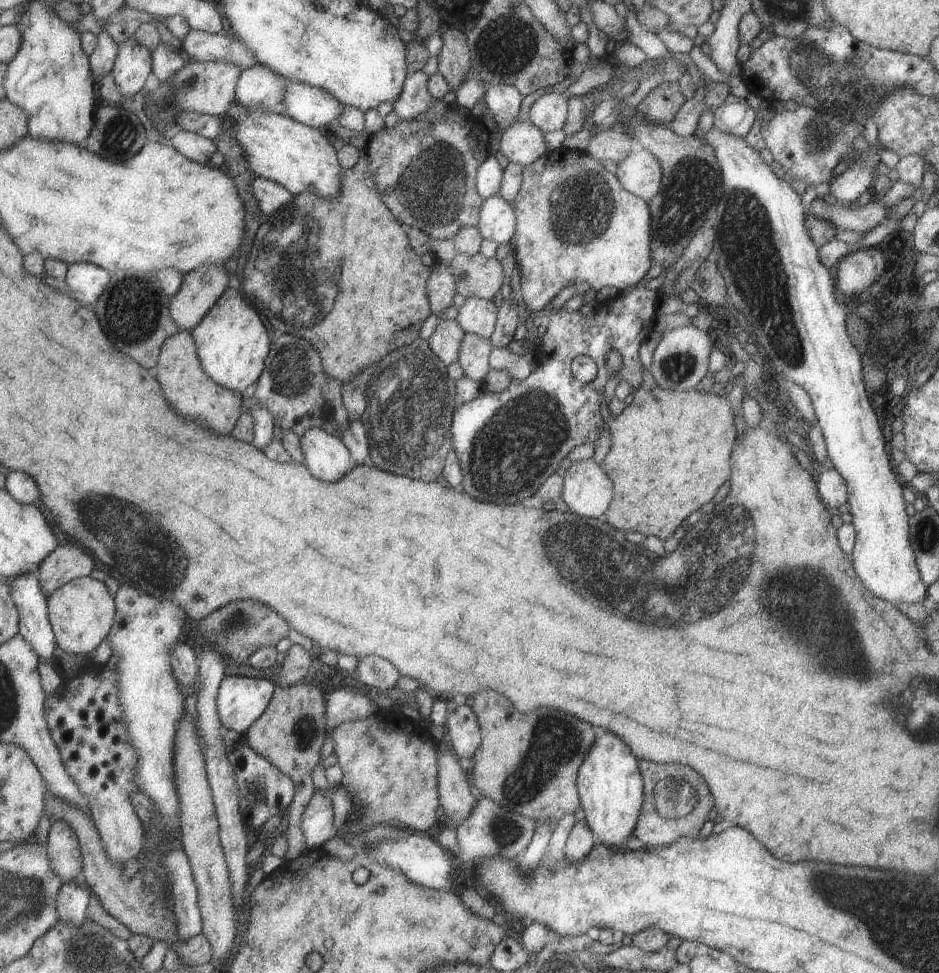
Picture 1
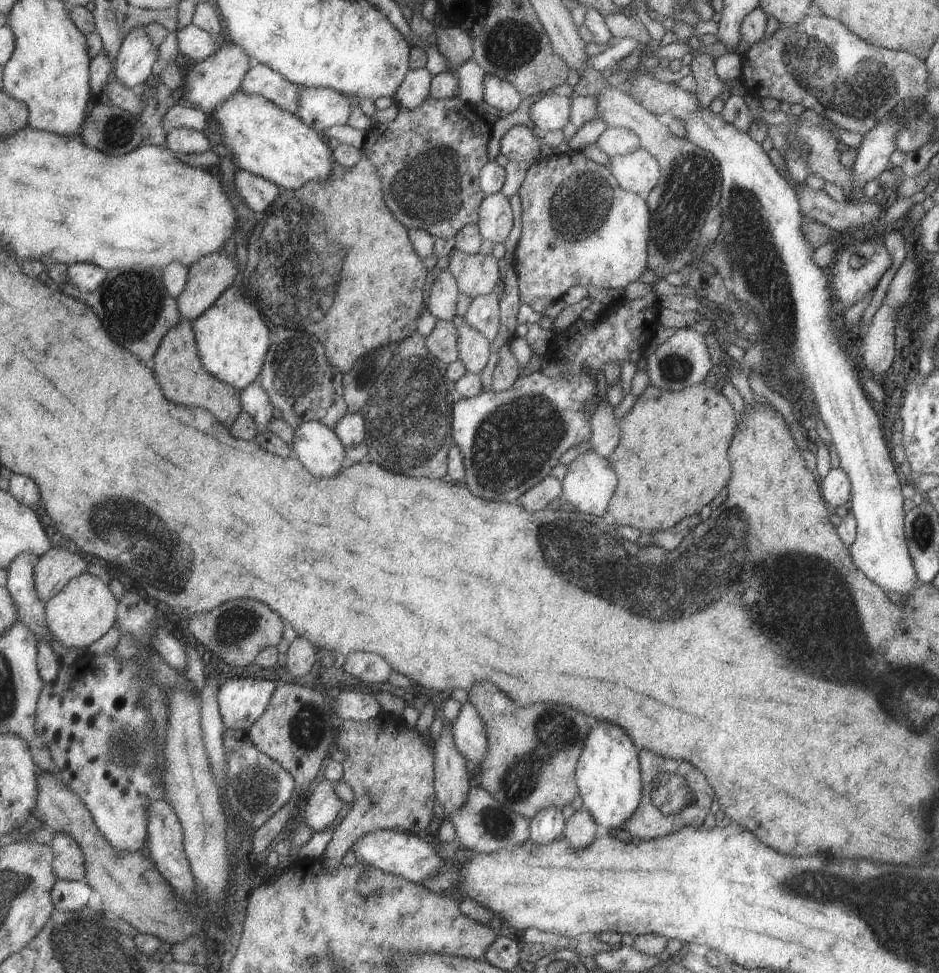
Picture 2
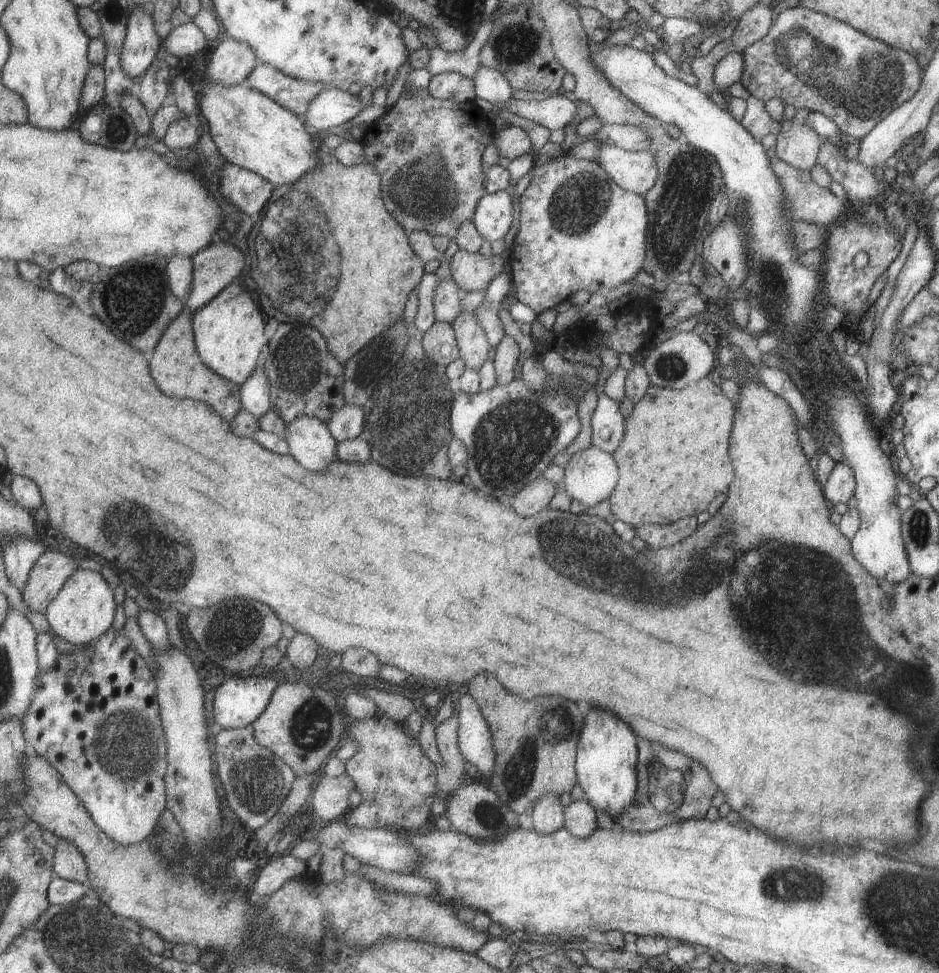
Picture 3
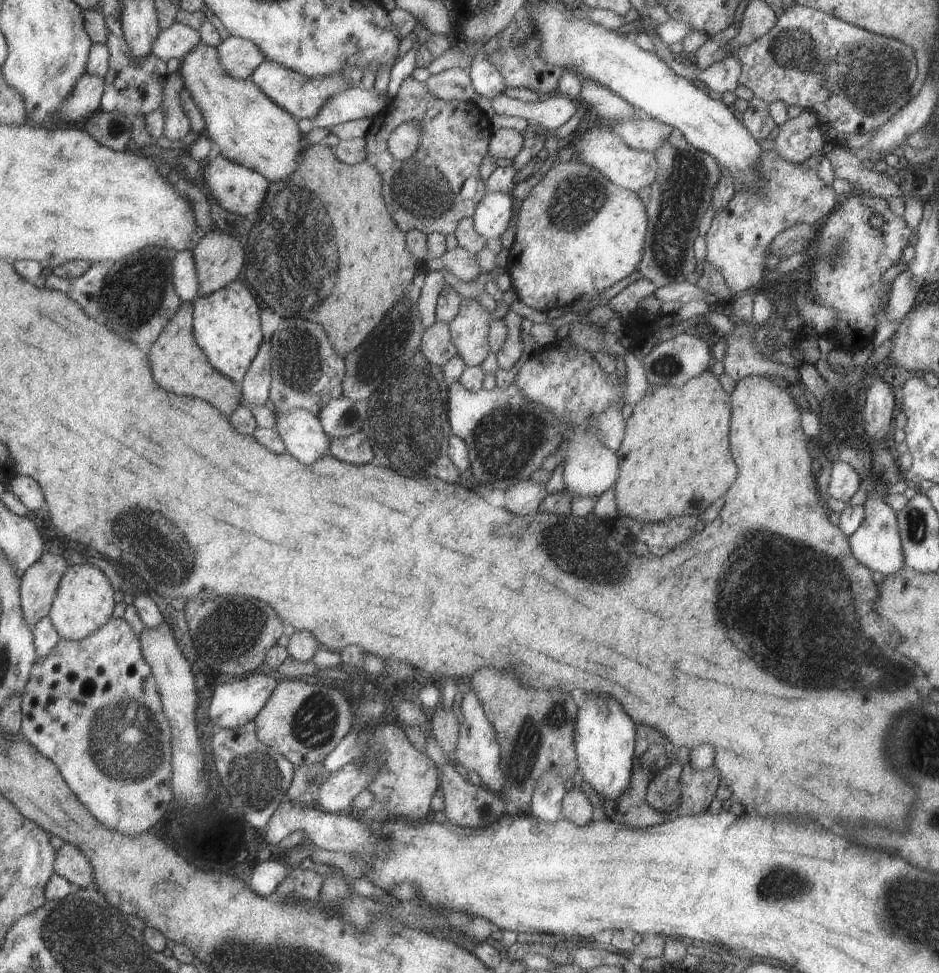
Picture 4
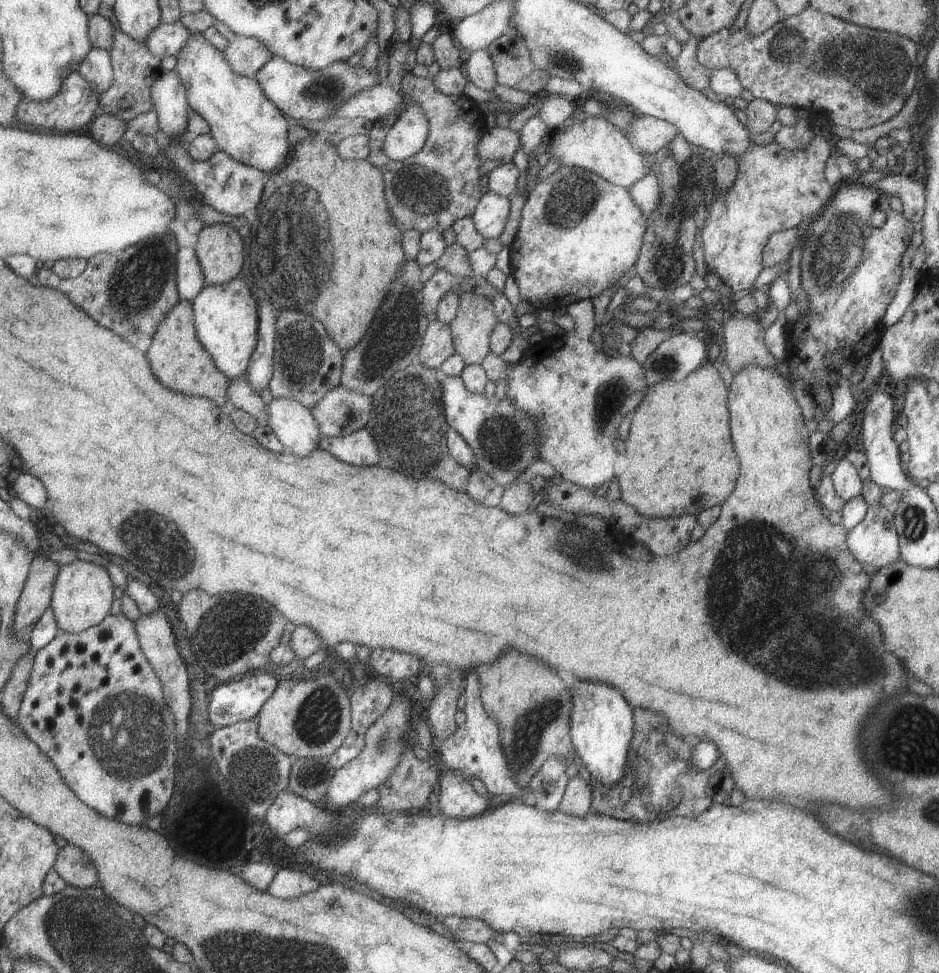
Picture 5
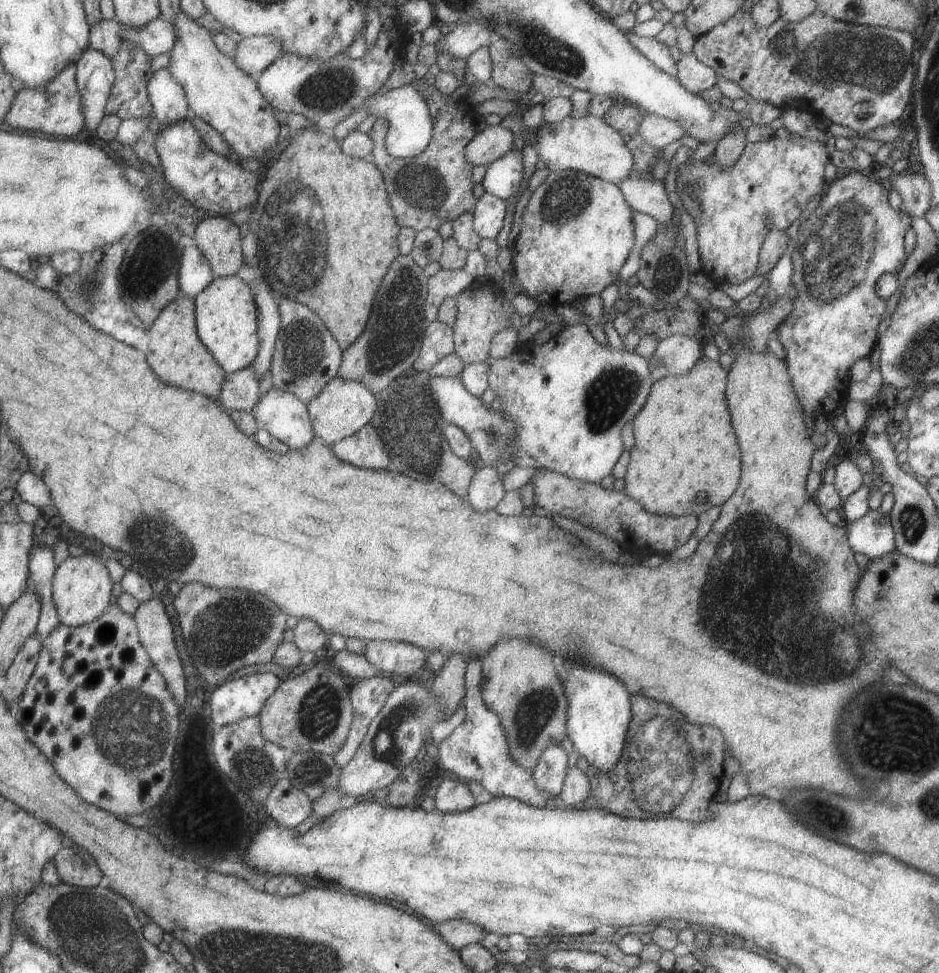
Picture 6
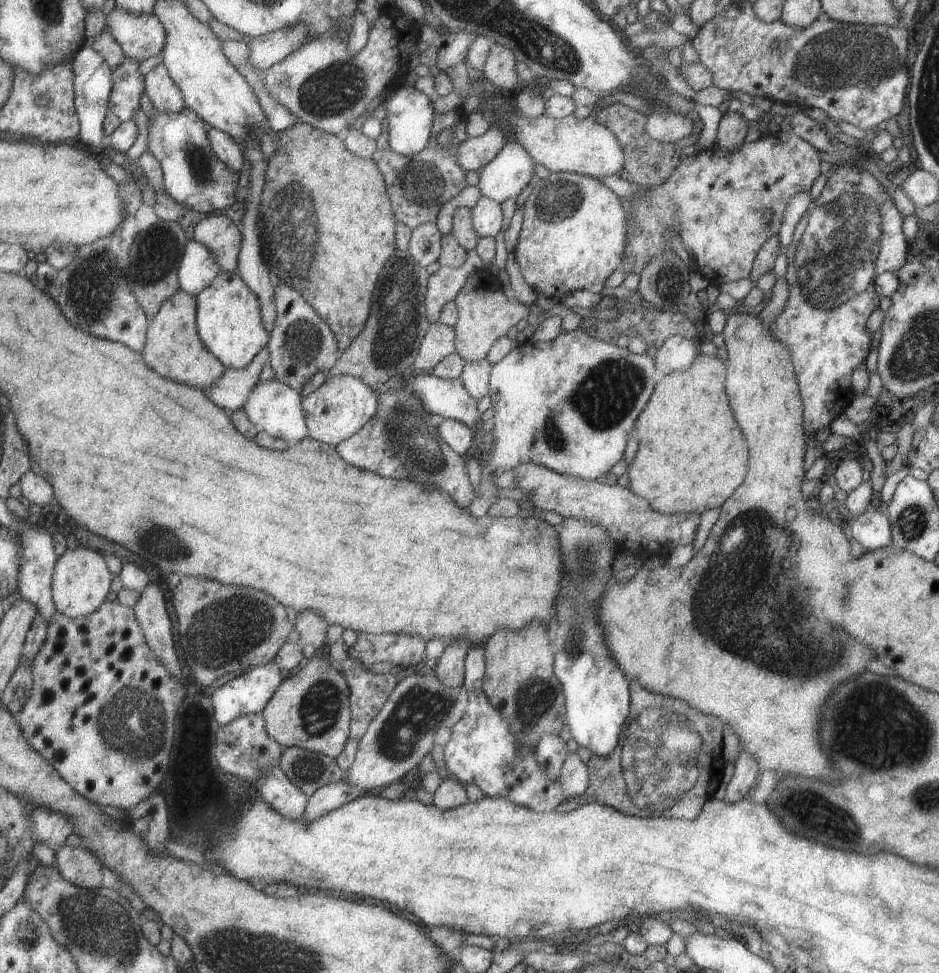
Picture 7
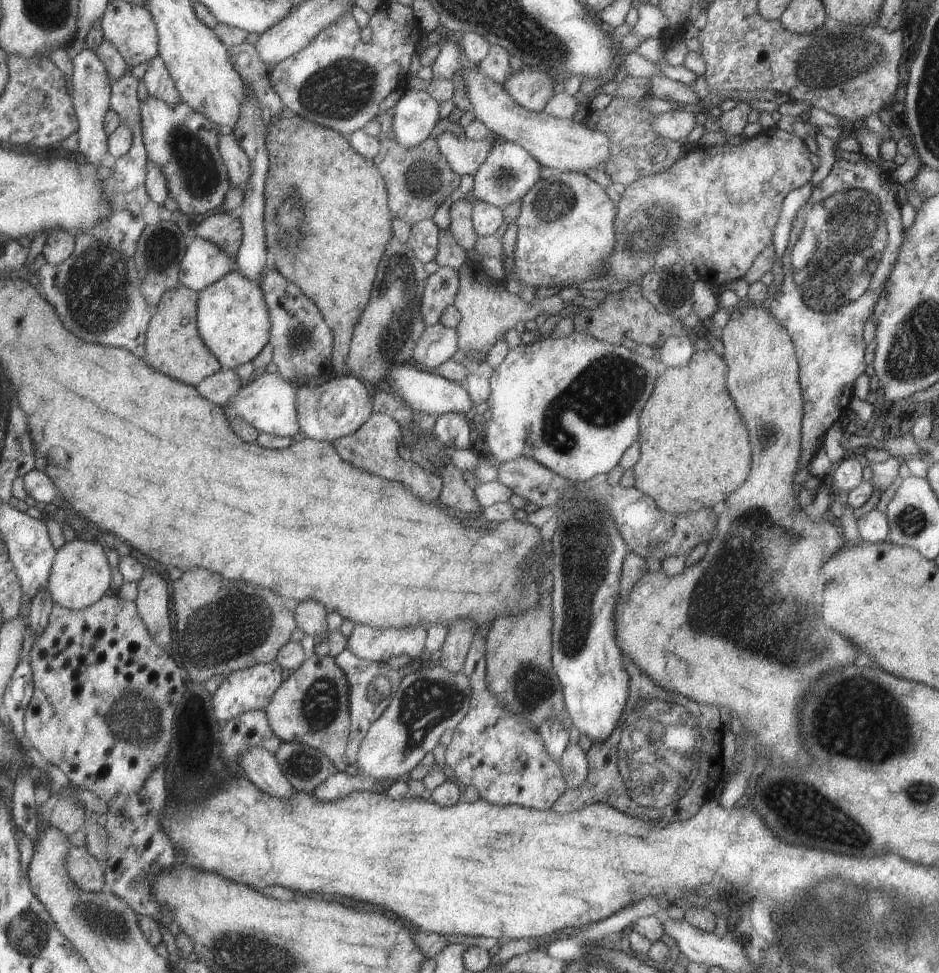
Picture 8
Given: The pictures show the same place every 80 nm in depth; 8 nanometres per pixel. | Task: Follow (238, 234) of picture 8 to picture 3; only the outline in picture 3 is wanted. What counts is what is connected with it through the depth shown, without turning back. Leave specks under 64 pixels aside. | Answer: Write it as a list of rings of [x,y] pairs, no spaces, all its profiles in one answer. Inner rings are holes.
[[[211,241],[207,246],[190,256],[192,281],[190,293],[183,306],[192,314],[211,300],[229,283],[241,281],[245,260],[241,252],[225,242]]]

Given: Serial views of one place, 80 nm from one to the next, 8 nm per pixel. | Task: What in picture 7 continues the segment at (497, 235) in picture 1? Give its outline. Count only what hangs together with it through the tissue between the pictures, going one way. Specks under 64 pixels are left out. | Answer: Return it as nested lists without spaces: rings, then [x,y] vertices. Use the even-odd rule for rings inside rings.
[[[480,197],[470,208],[473,230],[478,237],[494,237],[501,230],[501,206],[494,200]]]

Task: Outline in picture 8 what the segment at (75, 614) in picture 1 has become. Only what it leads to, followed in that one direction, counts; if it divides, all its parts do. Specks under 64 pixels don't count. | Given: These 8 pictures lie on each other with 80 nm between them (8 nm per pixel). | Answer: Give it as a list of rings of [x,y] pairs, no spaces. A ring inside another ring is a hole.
[[[76,537],[71,542],[65,542],[61,548],[56,550],[53,564],[49,572],[49,584],[47,589],[52,602],[65,608],[65,610],[83,610],[97,602],[104,592],[109,589],[111,582],[111,569],[104,554],[97,542],[81,540]]]

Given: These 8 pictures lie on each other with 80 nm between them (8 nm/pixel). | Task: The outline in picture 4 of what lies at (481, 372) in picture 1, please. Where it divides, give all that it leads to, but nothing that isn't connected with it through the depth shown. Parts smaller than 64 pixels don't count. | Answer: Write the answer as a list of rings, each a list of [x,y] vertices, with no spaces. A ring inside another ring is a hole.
[[[461,299],[457,314],[448,322],[456,354],[467,367],[480,365],[490,351],[488,326],[491,312],[475,299]]]

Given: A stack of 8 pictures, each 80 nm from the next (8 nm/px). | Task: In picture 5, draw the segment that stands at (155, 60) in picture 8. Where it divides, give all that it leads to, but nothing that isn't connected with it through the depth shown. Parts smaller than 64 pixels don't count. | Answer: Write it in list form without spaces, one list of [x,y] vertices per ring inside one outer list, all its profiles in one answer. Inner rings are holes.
[[[175,69],[163,71],[150,88],[151,102],[157,115],[158,128],[169,138],[177,138],[186,130],[186,90]]]

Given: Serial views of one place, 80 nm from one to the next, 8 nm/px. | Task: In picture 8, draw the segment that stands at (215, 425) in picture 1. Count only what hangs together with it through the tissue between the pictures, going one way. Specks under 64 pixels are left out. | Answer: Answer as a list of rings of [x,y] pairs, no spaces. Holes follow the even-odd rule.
[[[180,284],[173,290],[167,290],[152,310],[145,334],[145,363],[160,374],[193,387],[205,376],[222,370],[217,358],[213,357],[198,336],[197,298],[198,292]]]

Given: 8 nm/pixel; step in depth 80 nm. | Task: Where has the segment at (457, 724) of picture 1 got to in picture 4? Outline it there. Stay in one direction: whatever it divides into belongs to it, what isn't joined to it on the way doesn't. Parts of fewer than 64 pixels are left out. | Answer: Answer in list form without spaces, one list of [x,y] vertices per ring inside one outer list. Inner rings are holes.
[[[469,686],[468,692],[462,694],[459,706],[464,718],[463,722],[460,723],[458,737],[454,744],[454,762],[452,764],[461,772],[467,770],[475,772],[485,788],[501,796],[505,784],[505,775],[501,772],[500,750],[496,732],[489,719],[485,716],[481,703],[477,695],[471,690],[471,686]]]

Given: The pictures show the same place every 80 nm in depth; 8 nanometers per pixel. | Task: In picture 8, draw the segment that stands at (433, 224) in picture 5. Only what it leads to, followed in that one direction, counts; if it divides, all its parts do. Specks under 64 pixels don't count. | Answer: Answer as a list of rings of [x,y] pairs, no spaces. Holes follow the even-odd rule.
[[[390,111],[377,113],[374,119],[379,123],[379,133],[376,138],[379,140],[378,154],[372,159],[377,166],[387,192],[387,203],[392,218],[406,222],[409,226],[423,219],[431,219],[437,207],[447,198],[457,194],[459,175],[452,172],[445,160],[444,154],[438,149],[436,138],[440,133],[451,133],[458,139],[463,140],[464,130],[449,120],[439,119],[431,132],[415,146],[399,146],[393,138],[391,130]]]

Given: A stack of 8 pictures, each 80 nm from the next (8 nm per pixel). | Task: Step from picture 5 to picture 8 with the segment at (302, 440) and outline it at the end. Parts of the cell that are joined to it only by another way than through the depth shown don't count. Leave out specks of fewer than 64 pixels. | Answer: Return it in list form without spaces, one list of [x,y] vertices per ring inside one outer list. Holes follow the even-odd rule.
[[[264,372],[253,382],[243,383],[242,387],[233,394],[233,398],[225,404],[224,410],[233,410],[233,414],[247,424],[252,424],[258,433],[266,433],[275,437],[292,438],[299,429],[295,400],[297,387],[290,386],[289,382],[282,380],[278,373]]]

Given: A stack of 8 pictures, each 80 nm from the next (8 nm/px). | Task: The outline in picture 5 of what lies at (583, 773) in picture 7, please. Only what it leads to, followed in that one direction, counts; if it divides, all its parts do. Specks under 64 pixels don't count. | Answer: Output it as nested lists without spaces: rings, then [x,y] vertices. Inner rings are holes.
[[[575,775],[567,781],[557,809],[576,817],[582,817],[590,812],[591,799],[591,788],[581,777]]]

